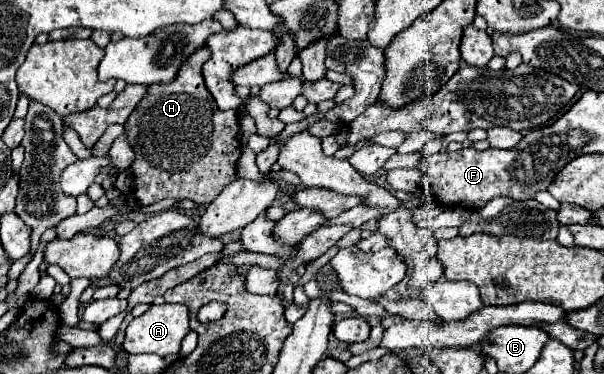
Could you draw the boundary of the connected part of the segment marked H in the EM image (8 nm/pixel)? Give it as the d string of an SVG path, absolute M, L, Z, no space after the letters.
M205 46L181 66L175 82L151 84L125 122L127 140L135 150L131 192L141 204L155 204L163 198L189 198L195 204L209 204L237 178L239 116L237 110L221 112L207 90L201 68L209 56L211 52Z

